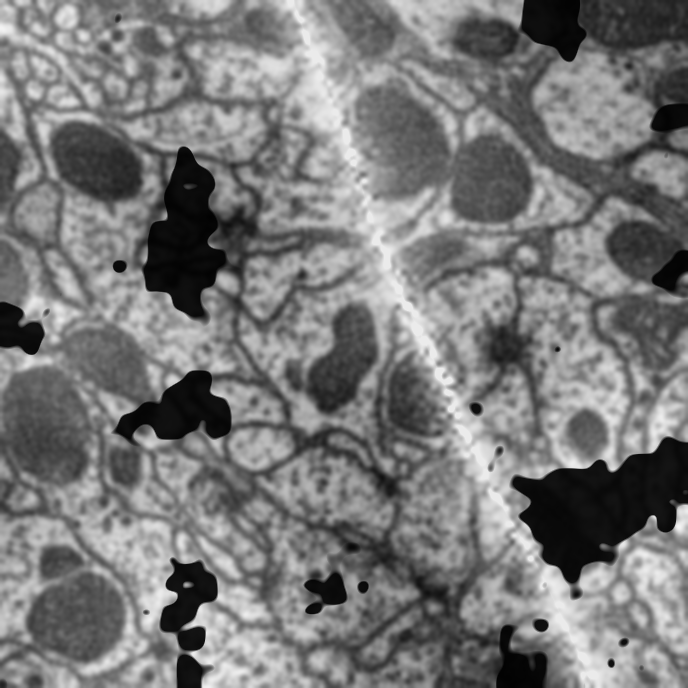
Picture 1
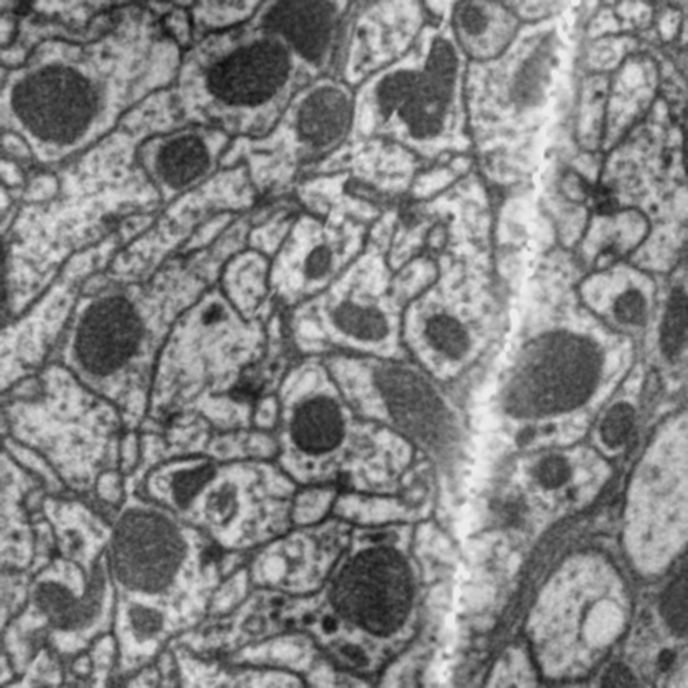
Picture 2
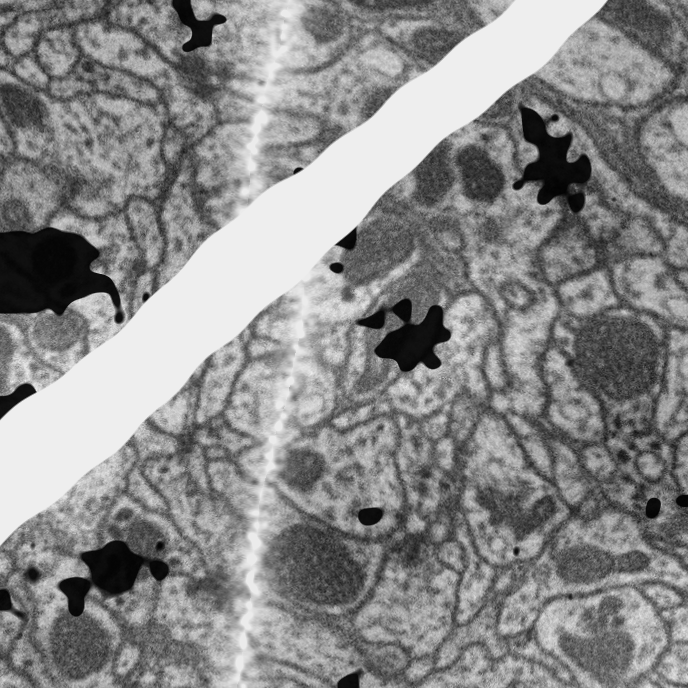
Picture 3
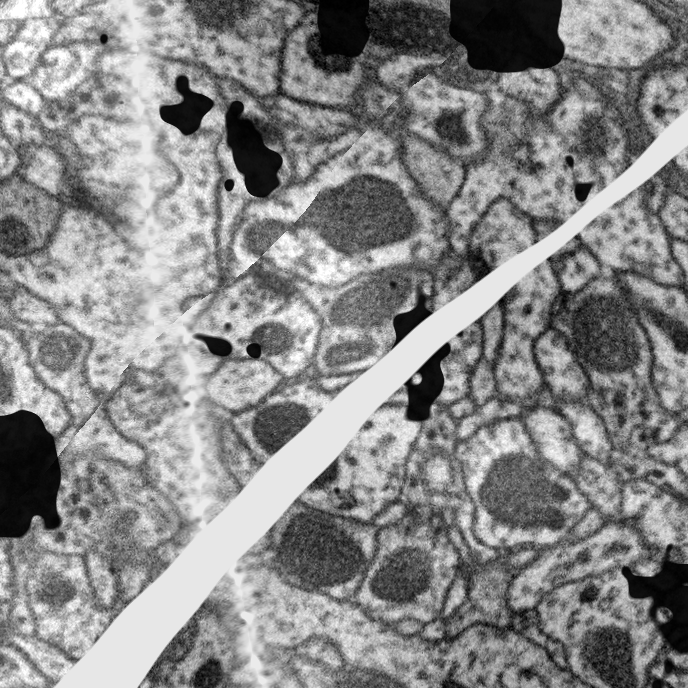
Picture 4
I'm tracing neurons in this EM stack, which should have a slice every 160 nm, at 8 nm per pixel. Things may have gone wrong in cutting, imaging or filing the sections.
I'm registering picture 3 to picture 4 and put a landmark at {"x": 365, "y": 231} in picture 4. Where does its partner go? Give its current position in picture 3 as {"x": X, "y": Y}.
{"x": 378, "y": 265}

